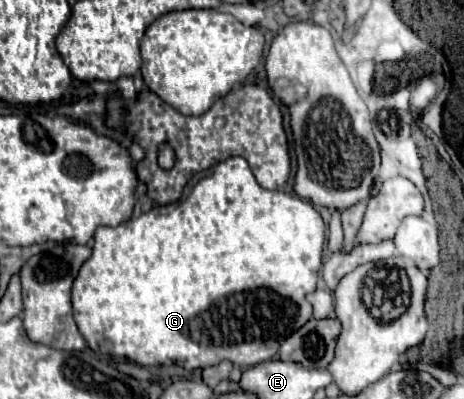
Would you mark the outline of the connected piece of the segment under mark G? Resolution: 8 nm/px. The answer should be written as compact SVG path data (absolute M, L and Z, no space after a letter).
M241 156L227 158L211 168L211 174L195 184L191 194L185 200L151 208L137 218L129 218L127 222L111 228L99 226L95 232L95 244L91 258L81 266L79 276L73 284L73 316L79 332L87 340L87 346L93 352L109 354L115 358L127 358L141 366L161 366L161 364L177 364L183 362L187 370L215 366L223 360L229 360L241 368L255 366L259 362L271 360L277 356L277 350L285 338L289 338L295 330L299 330L311 318L311 304L307 302L307 294L315 292L317 276L321 268L321 254L325 242L325 224L321 214L299 196L291 196L281 190L265 190L257 184L249 164Z

